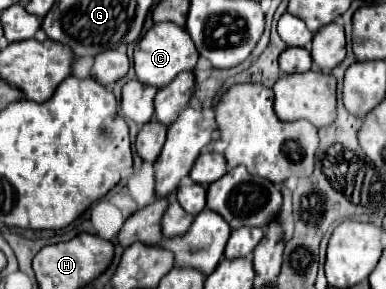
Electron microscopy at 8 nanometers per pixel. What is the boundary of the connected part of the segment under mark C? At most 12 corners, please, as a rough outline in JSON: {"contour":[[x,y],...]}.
{"contour":[[153,25],[135,45],[137,79],[157,89],[193,71],[185,29]]}

